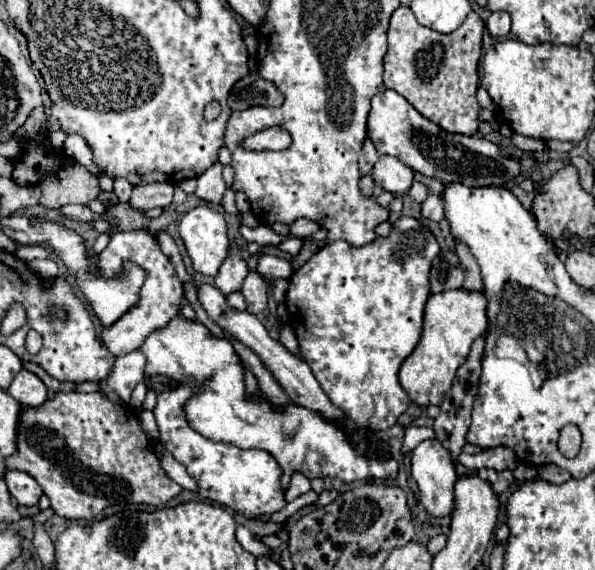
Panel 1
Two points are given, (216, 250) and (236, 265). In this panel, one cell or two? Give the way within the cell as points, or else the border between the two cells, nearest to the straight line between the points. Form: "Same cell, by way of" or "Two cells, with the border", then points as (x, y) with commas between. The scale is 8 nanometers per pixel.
Two cells, with the border (214, 278), (215, 275), (217, 275), (217, 273), (219, 272), (219, 269), (221, 268), (223, 261), (227, 258), (228, 250), (231, 243)

